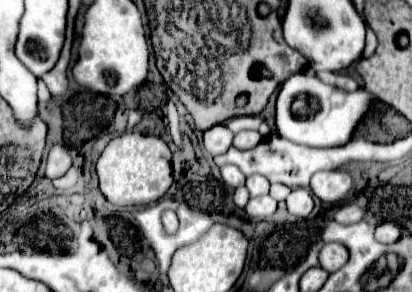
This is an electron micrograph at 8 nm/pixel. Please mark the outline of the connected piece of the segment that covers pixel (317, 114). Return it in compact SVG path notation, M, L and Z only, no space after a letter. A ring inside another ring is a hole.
M298 73L280 87L280 95L276 101L276 129L280 137L308 147L346 145L376 101L378 97L366 89L344 91L334 85L322 83L318 77ZM312 105L316 105L314 113L310 111Z

